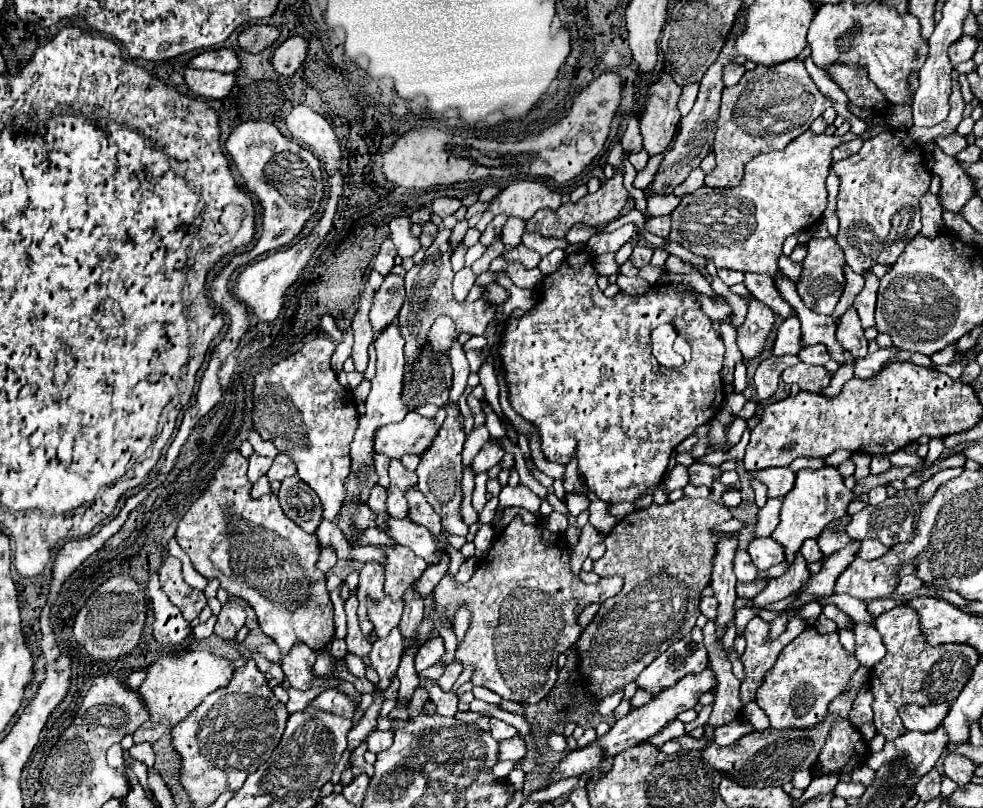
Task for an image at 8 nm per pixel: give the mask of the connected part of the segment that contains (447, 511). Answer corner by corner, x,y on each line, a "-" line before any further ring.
457,408
447,410
447,420
441,426
439,434
433,438
429,448
421,454
421,462
417,466
419,476
419,490
425,494
427,502
435,508
435,512
441,516
441,524
449,534
465,536
467,526
463,524
459,516
459,504
461,504
461,450
465,442
463,426
457,422

